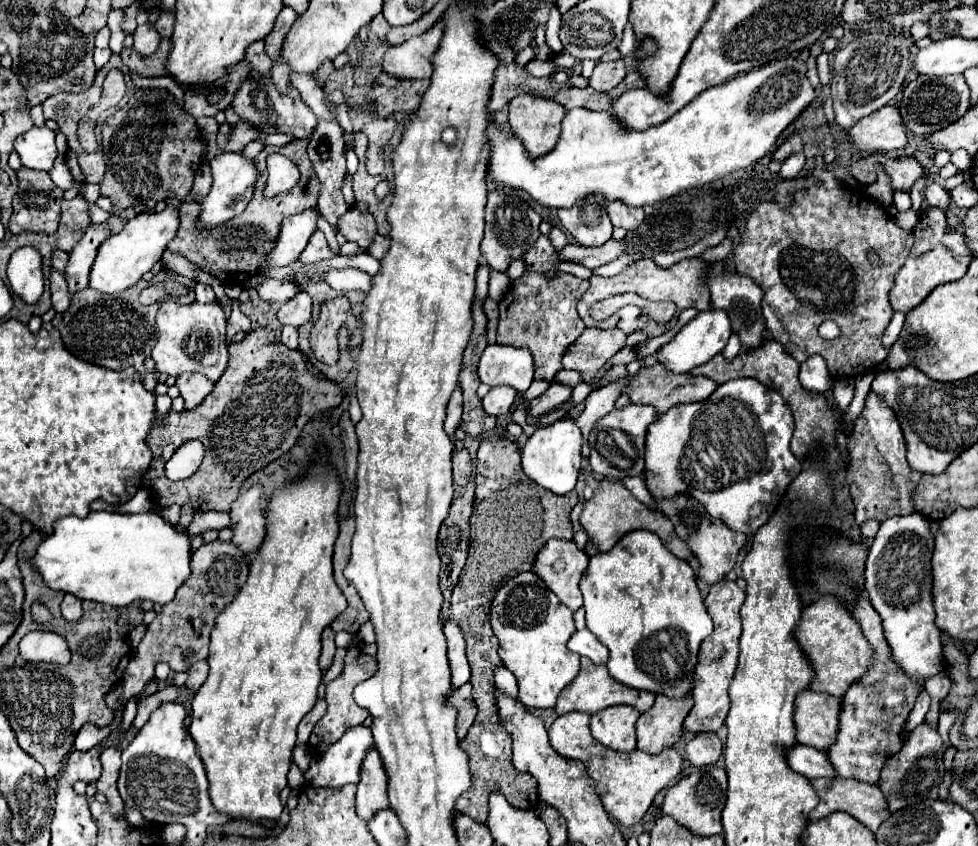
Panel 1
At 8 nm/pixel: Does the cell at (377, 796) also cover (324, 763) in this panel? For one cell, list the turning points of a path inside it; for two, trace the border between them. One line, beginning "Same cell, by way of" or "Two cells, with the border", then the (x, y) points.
Two cells, with the border (357, 785), (360, 780), (360, 769), (363, 760), (365, 759), (367, 752), (370, 749), (374, 749)

